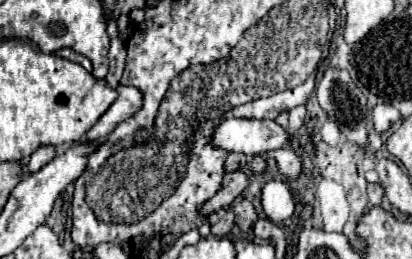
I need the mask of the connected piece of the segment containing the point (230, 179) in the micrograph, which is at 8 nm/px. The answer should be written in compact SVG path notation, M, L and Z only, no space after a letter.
M236 170L236 172L228 172L224 176L224 186L222 190L212 198L208 200L208 204L204 204L204 214L212 214L212 212L218 212L222 208L228 208L236 196L242 194L242 190L250 184L250 176L242 170Z

